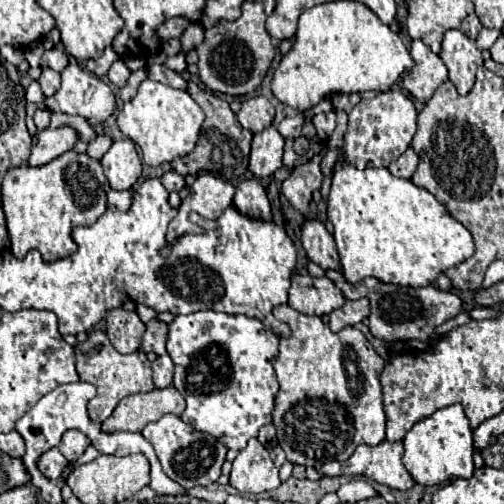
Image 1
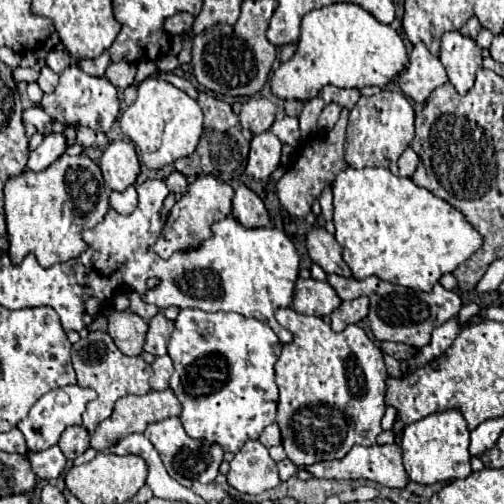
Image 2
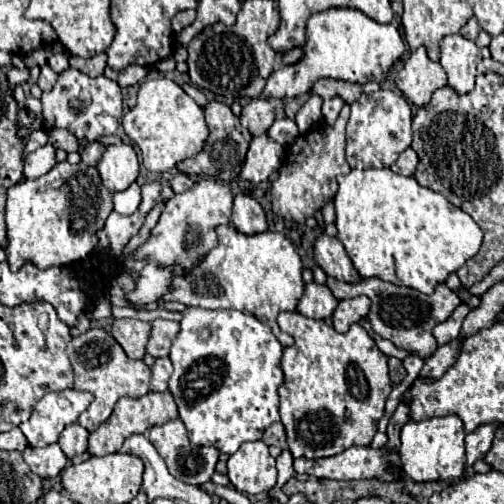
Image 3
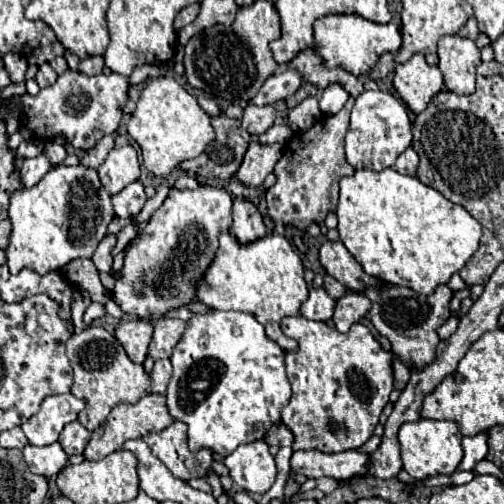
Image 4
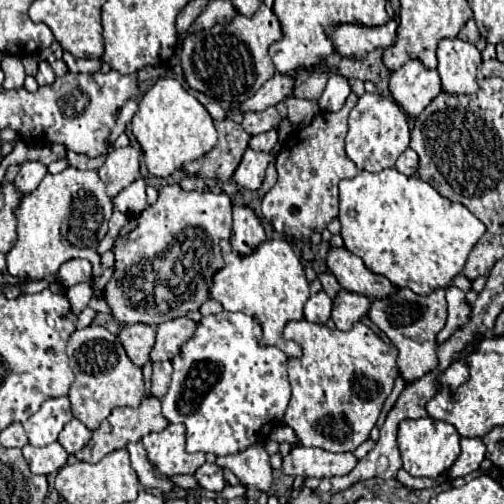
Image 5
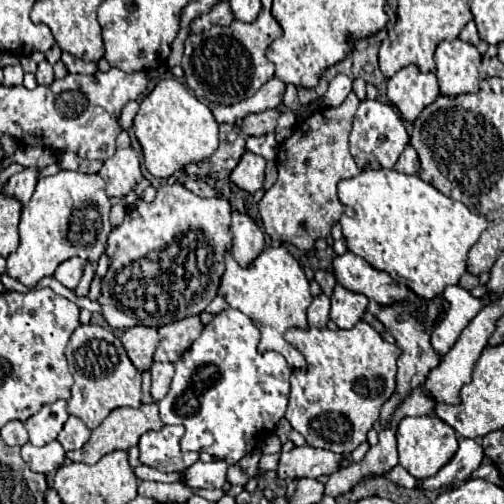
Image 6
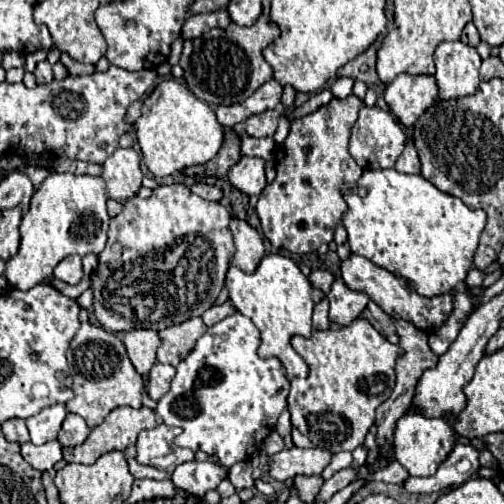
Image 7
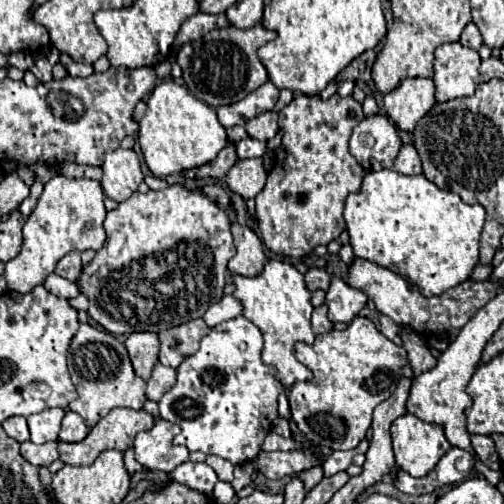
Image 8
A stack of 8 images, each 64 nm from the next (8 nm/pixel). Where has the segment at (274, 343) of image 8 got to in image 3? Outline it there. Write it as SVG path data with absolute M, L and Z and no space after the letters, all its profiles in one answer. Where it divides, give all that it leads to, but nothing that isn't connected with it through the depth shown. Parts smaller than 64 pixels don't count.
M220 224L216 228L216 234L218 246L188 272L174 274L170 290L164 292L158 302L182 302L186 306L198 306L206 310L234 308L244 314L256 316L260 322L268 322L280 344L292 346L292 336L278 328L276 316L282 310L294 312L304 292L302 260L294 250L294 244L278 232L268 230L258 234L242 234L232 224Z

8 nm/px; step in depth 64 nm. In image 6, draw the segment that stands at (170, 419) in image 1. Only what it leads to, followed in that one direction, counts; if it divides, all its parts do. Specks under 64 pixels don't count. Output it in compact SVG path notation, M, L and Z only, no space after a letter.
M164 426L158 432L146 432L140 442L140 460L160 472L184 472L198 462L198 452L184 454L180 438L184 436L182 426Z

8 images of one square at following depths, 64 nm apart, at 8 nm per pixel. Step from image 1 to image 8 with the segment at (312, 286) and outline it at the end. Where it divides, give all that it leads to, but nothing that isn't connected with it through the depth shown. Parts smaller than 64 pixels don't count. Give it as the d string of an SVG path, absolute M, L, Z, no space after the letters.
M320 304L318 308L314 308L314 312L312 312L312 330L314 330L314 334L324 334L324 332L332 330L332 322L328 320L326 312L328 312L326 304Z

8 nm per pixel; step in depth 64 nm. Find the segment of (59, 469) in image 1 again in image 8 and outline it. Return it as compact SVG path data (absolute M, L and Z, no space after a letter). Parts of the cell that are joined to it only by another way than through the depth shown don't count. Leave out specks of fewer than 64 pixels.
M22 442L22 456L34 464L34 466L50 466L54 460L60 458L58 454L58 442L46 442L46 444L32 444L32 442Z

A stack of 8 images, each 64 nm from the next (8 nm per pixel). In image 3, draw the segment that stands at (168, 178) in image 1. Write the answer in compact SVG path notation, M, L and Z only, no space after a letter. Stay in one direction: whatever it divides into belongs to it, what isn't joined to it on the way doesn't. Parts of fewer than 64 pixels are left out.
M178 172L172 180L170 180L170 186L172 186L172 190L176 192L176 194L182 194L182 192L186 192L188 188L192 188L192 178L188 178L186 174L182 174L182 172Z

